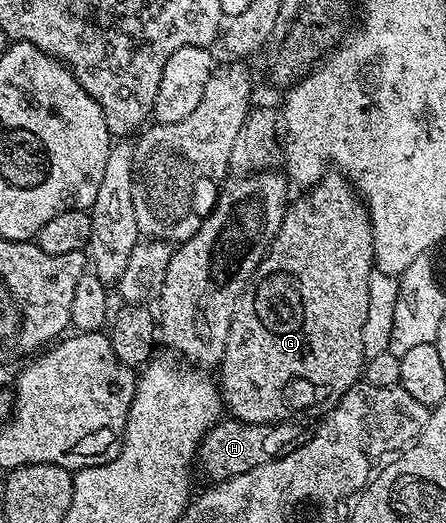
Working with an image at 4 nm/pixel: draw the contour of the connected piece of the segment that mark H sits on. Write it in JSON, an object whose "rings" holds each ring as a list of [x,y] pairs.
{"rings":[[[233,417],[223,418],[211,427],[209,435],[202,440],[197,470],[202,470],[210,478],[209,482],[216,484],[240,477],[240,473],[248,473],[248,469],[256,469],[256,465],[268,465],[268,461],[276,461],[292,450],[290,427],[289,422],[245,423]]]}

